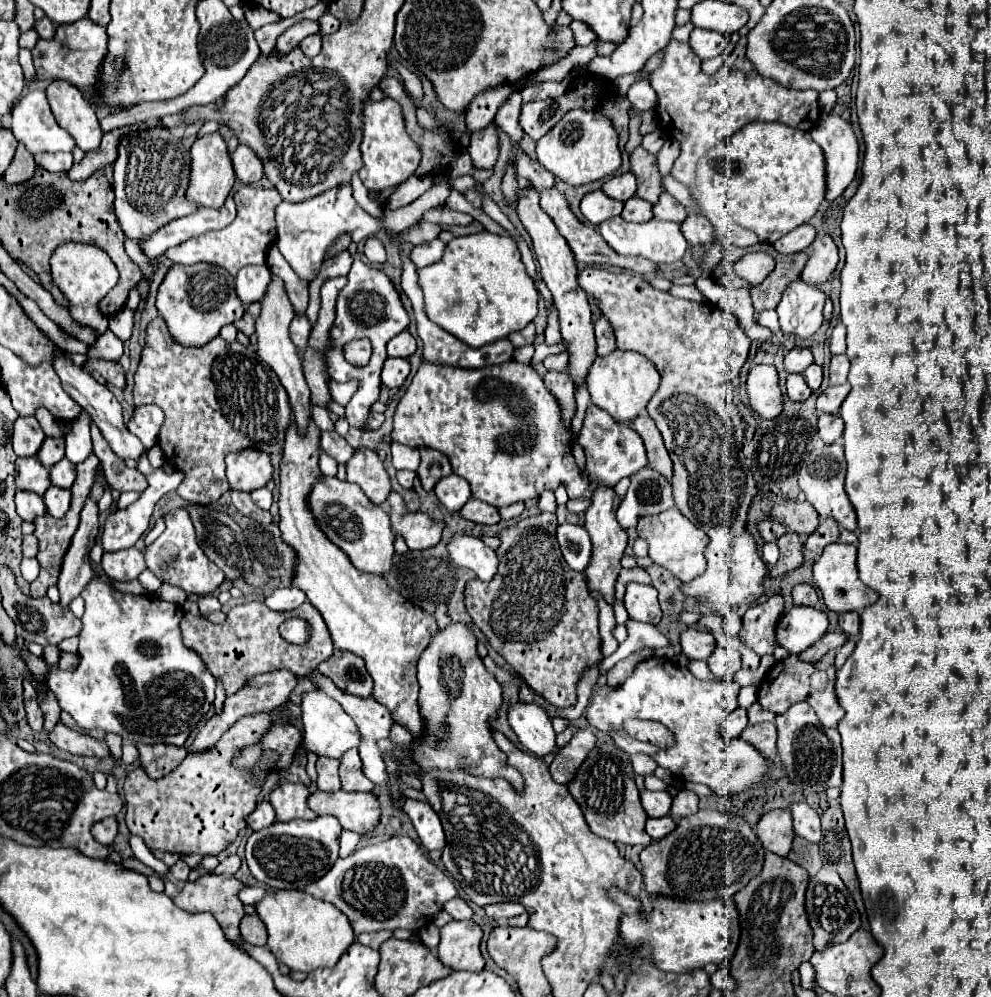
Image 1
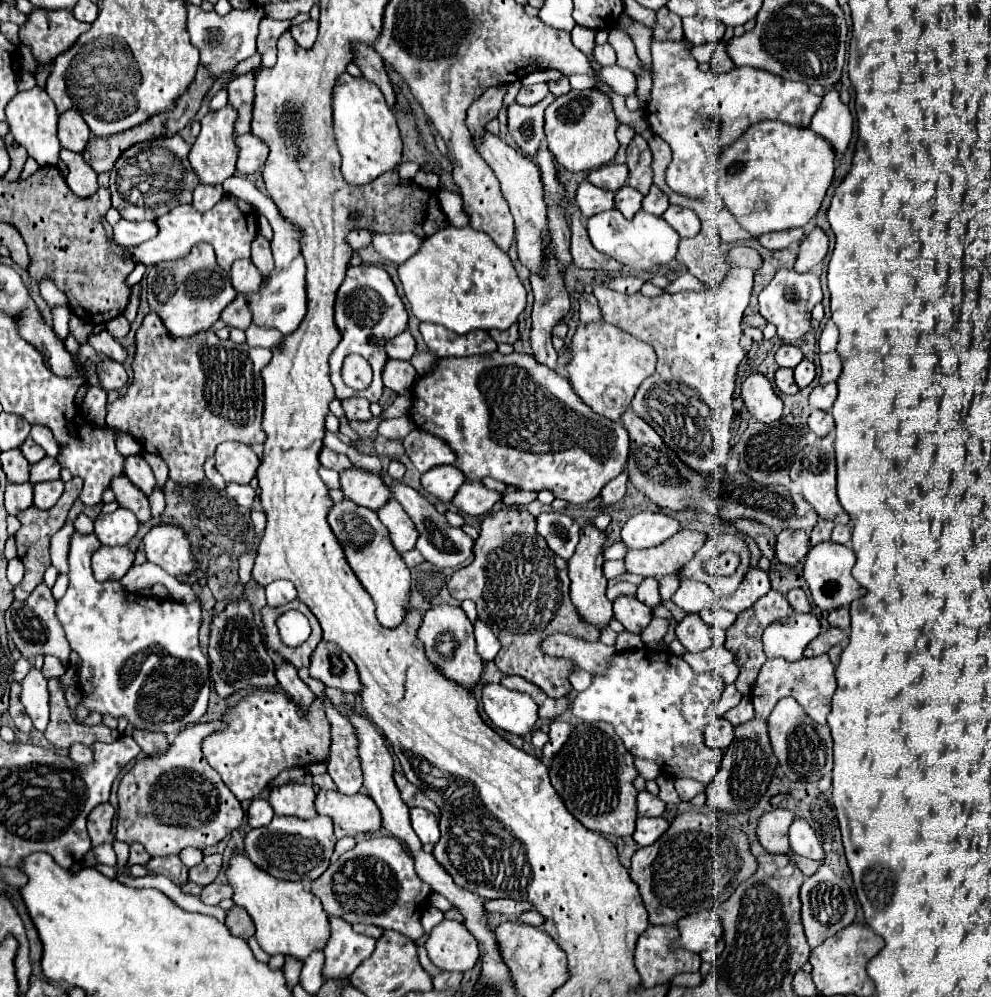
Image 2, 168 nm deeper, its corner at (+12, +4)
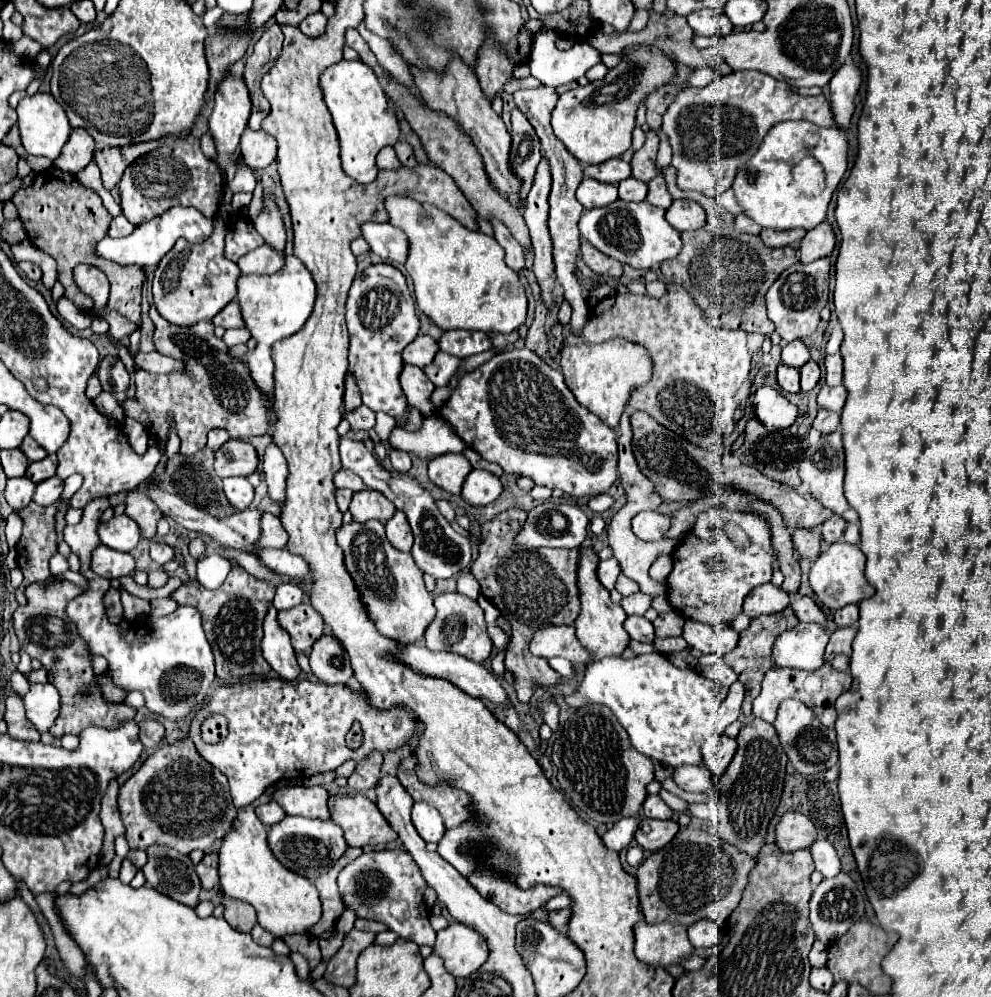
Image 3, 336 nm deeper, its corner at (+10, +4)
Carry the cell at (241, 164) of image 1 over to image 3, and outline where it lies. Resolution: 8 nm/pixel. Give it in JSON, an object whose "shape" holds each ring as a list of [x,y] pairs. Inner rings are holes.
{"shape":[[[247,128],[241,134],[241,154],[253,170],[261,170],[277,158],[277,142],[263,130]]]}

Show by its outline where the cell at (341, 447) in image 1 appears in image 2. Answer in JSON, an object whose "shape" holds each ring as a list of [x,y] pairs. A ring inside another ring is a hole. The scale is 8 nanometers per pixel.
{"shape":[[[327,446],[321,448],[321,452],[319,452],[319,462],[321,462],[323,466],[329,466],[329,468],[337,470],[337,472],[341,472],[341,470],[345,470],[345,468],[351,466],[351,462],[349,462],[349,458],[347,458],[345,454],[339,454],[339,452],[335,452],[335,450],[327,448]]]}

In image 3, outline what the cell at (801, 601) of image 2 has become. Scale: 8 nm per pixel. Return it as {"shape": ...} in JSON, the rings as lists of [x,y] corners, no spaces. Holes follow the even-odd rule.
{"shape":[[[799,596],[791,602],[791,608],[795,612],[795,616],[799,618],[799,622],[813,622],[823,626],[825,624],[825,614],[821,612],[821,608],[815,604],[813,598],[809,596]]]}

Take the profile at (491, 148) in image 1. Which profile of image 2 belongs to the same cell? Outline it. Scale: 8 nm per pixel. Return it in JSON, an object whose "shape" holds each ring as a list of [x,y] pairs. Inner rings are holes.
{"shape":[[[493,86],[473,102],[467,110],[467,128],[473,138],[483,138],[487,130],[487,122],[495,120],[501,110],[501,100],[507,92],[507,86]]]}

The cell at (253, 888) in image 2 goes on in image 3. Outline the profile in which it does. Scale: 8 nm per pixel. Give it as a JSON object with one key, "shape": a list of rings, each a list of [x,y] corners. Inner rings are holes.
{"shape":[[[255,800],[253,804],[237,810],[237,818],[219,848],[219,878],[221,888],[227,894],[221,900],[225,908],[223,918],[239,932],[251,932],[259,920],[259,924],[275,938],[283,938],[295,932],[303,934],[321,918],[317,888],[307,878],[293,874],[281,862],[277,862],[267,844],[267,828],[255,816],[255,808],[259,804],[261,802]]]}

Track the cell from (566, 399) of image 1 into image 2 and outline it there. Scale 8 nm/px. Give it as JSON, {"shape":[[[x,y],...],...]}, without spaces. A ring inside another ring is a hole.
{"shape":[[[553,254],[547,258],[547,276],[535,276],[531,274],[531,286],[535,294],[535,306],[533,306],[533,326],[531,326],[531,346],[533,356],[539,364],[555,370],[557,368],[557,352],[551,344],[551,328],[563,320],[563,316],[569,312],[569,294],[567,290],[561,290],[561,278],[559,268],[553,260]]]}

